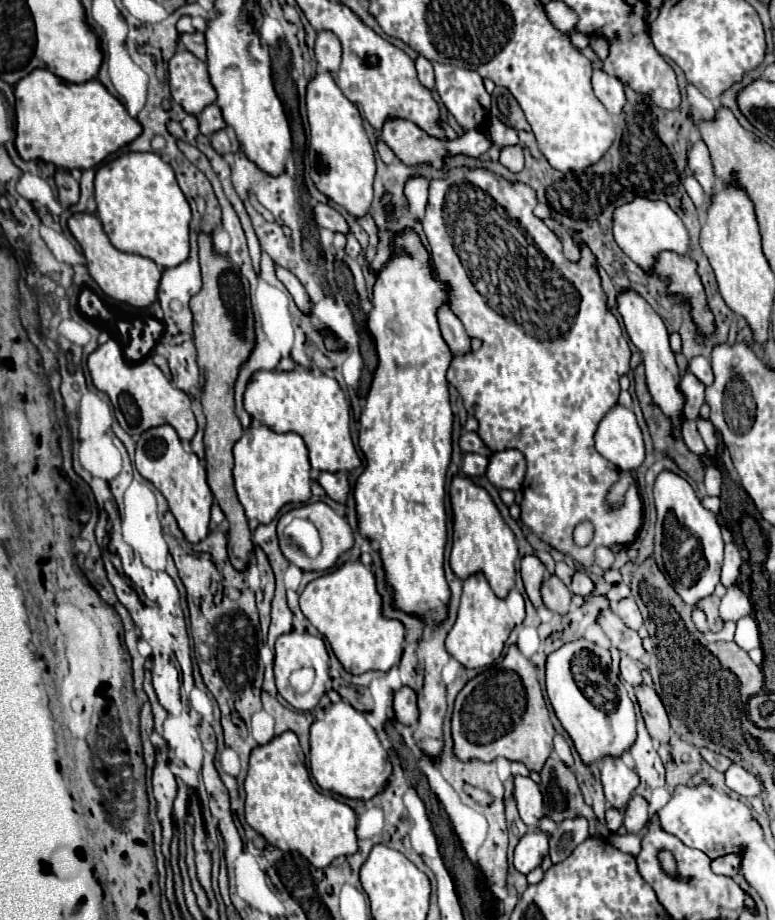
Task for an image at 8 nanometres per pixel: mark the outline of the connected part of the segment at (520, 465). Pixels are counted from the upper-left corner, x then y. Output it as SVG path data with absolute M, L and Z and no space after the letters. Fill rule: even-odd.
M504 449L492 453L488 459L486 477L500 489L518 491L526 475L526 459L518 449Z

